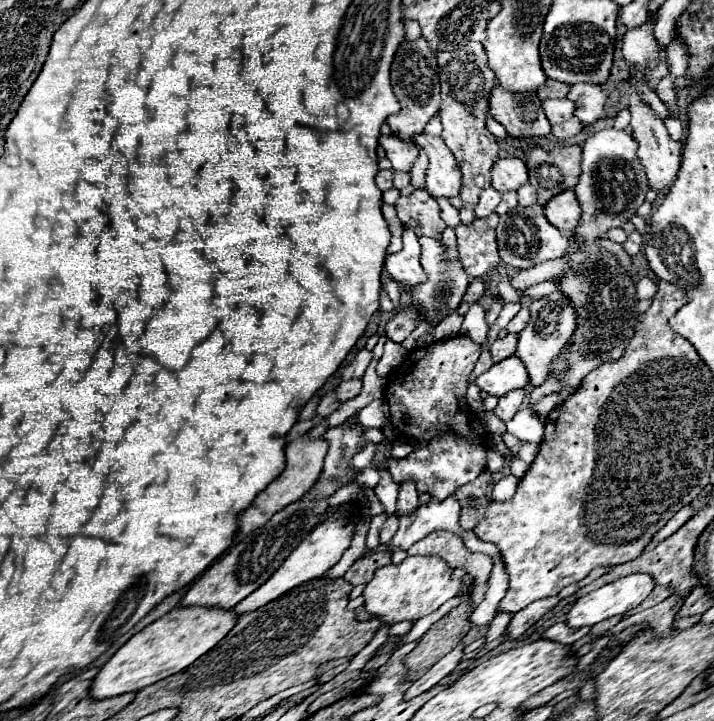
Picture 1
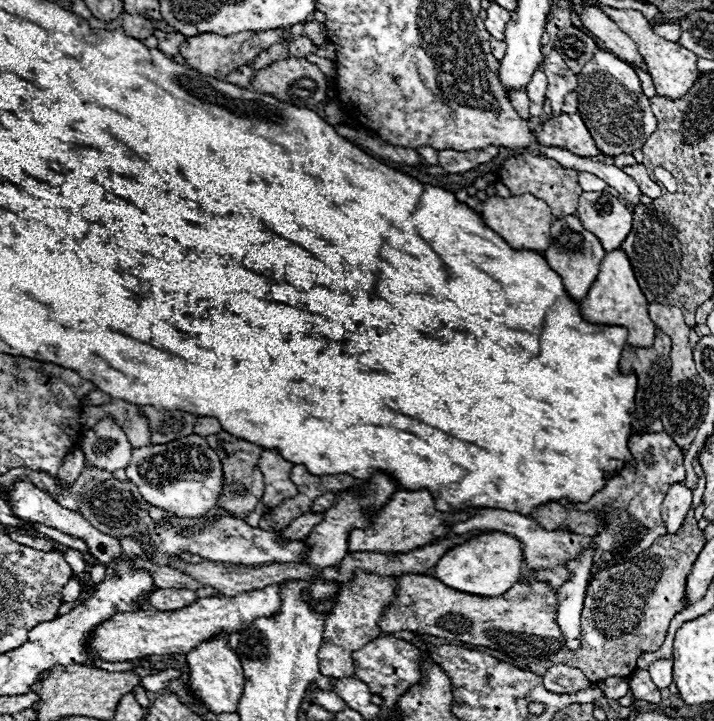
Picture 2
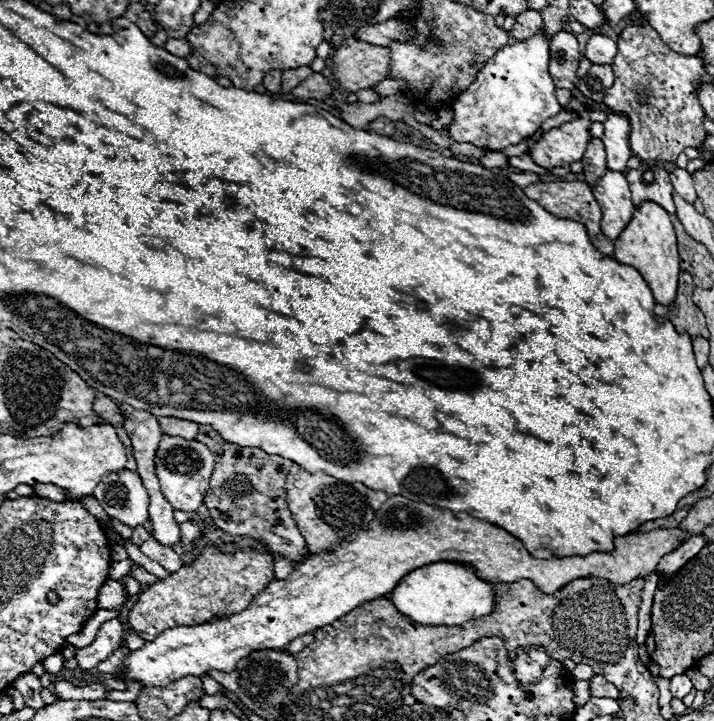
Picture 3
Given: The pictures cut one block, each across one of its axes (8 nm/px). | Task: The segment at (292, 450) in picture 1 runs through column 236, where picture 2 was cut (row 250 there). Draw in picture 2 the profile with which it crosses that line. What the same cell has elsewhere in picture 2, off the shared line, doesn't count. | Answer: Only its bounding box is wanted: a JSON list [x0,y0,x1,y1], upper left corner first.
[482,194,554,252]

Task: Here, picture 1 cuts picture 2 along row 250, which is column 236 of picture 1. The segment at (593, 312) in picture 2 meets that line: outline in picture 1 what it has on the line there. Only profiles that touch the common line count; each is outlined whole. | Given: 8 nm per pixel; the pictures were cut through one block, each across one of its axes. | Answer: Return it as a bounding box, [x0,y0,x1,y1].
[92,606,240,698]

